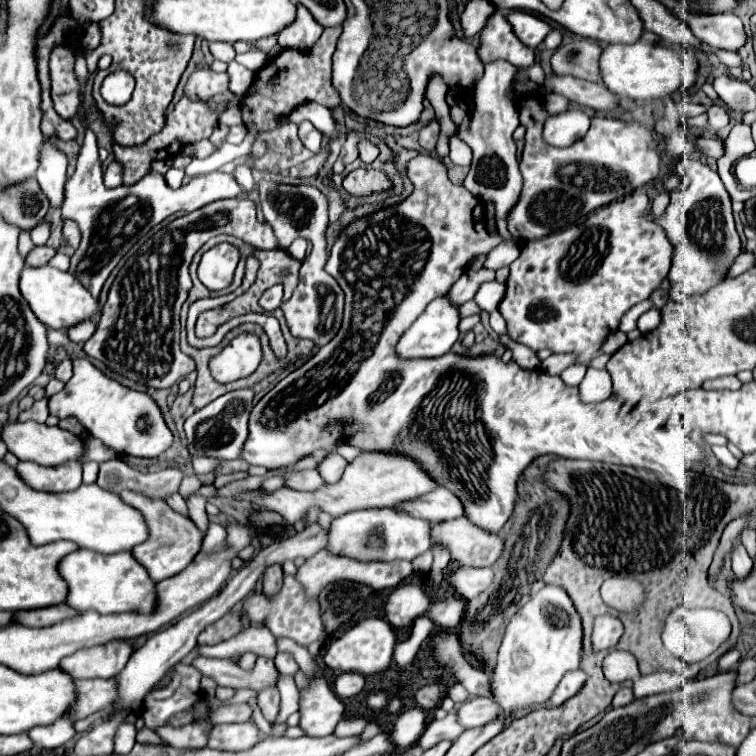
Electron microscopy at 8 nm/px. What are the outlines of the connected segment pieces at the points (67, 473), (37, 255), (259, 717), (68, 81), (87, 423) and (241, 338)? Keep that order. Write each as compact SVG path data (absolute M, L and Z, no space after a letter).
M20 461L16 471L36 491L74 491L82 483L82 465L72 461L72 465L36 465L34 461Z
M40 245L40 247L32 247L32 251L26 257L26 265L30 267L42 267L48 263L48 259L56 253L56 249L48 247L48 245Z
M252 697L252 699L248 699L248 705L252 705L252 709L254 709L254 713L252 713L252 719L254 719L254 723L266 733L266 735L272 735L272 725L264 719L264 715L260 713L260 709L258 709L258 705L256 705L256 699Z
M66 45L54 47L50 55L50 71L52 71L52 101L54 109L60 117L72 119L80 105L80 83L74 75L76 51Z
M74 359L72 379L60 393L50 397L48 407L50 415L56 415L58 419L76 417L92 437L100 439L106 447L118 451L120 455L160 457L174 439L158 403L148 393L120 385L96 369L88 359Z
M240 333L224 350L210 359L208 366L217 382L230 383L256 371L260 359L260 339L254 333Z

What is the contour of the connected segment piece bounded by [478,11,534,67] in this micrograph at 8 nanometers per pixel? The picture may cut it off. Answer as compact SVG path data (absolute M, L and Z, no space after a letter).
M494 13L482 29L482 41L478 55L484 63L494 59L506 59L516 67L528 67L534 63L534 51L520 43L502 13Z

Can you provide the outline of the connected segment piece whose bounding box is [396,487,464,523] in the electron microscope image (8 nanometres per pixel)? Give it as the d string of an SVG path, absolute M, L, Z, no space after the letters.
M436 487L432 493L426 493L424 497L416 497L412 501L402 501L396 505L396 509L408 513L410 517L426 519L426 521L446 521L456 519L464 515L462 503L454 493L448 493L448 489Z

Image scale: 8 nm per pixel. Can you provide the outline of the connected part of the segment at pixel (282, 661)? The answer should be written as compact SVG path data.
M278 653L274 657L274 663L276 663L276 669L284 675L294 675L298 671L298 665L290 653Z

